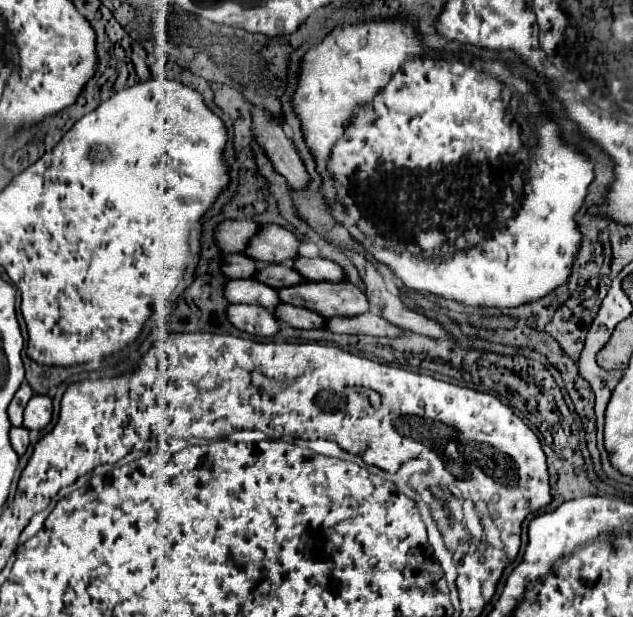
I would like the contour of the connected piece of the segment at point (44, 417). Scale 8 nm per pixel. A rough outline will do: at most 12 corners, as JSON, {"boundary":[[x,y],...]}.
{"boundary":[[33,395],[23,425],[43,429],[51,421],[51,399]]}

